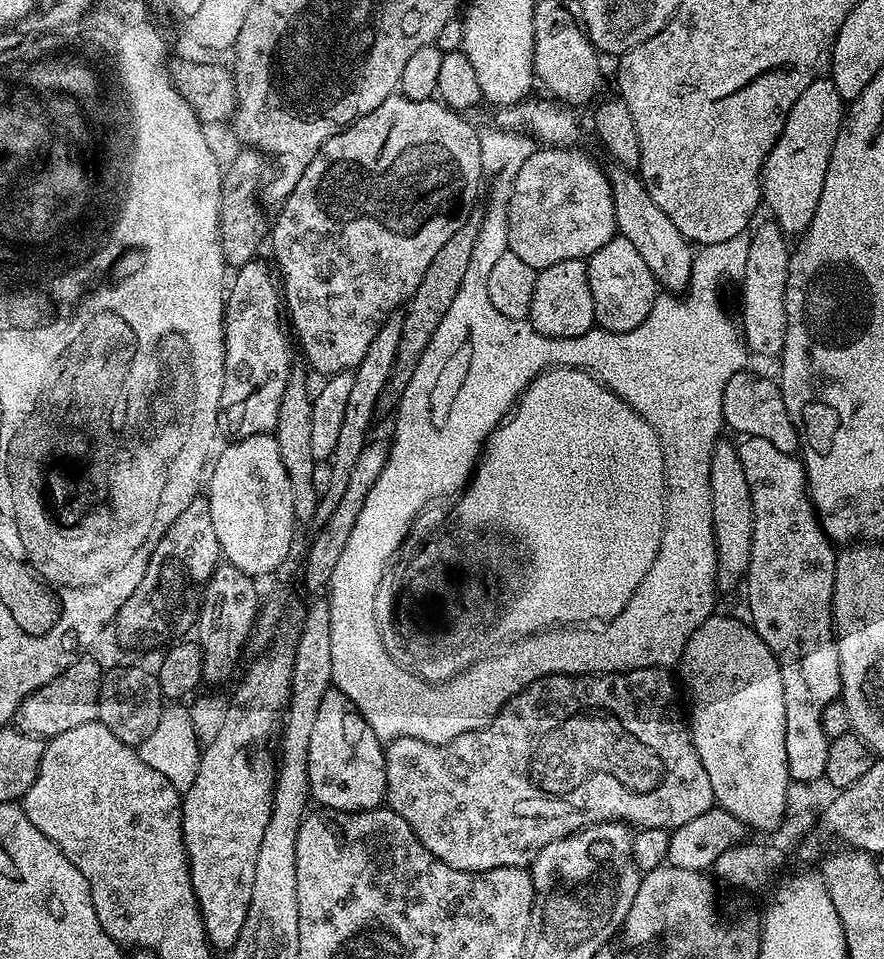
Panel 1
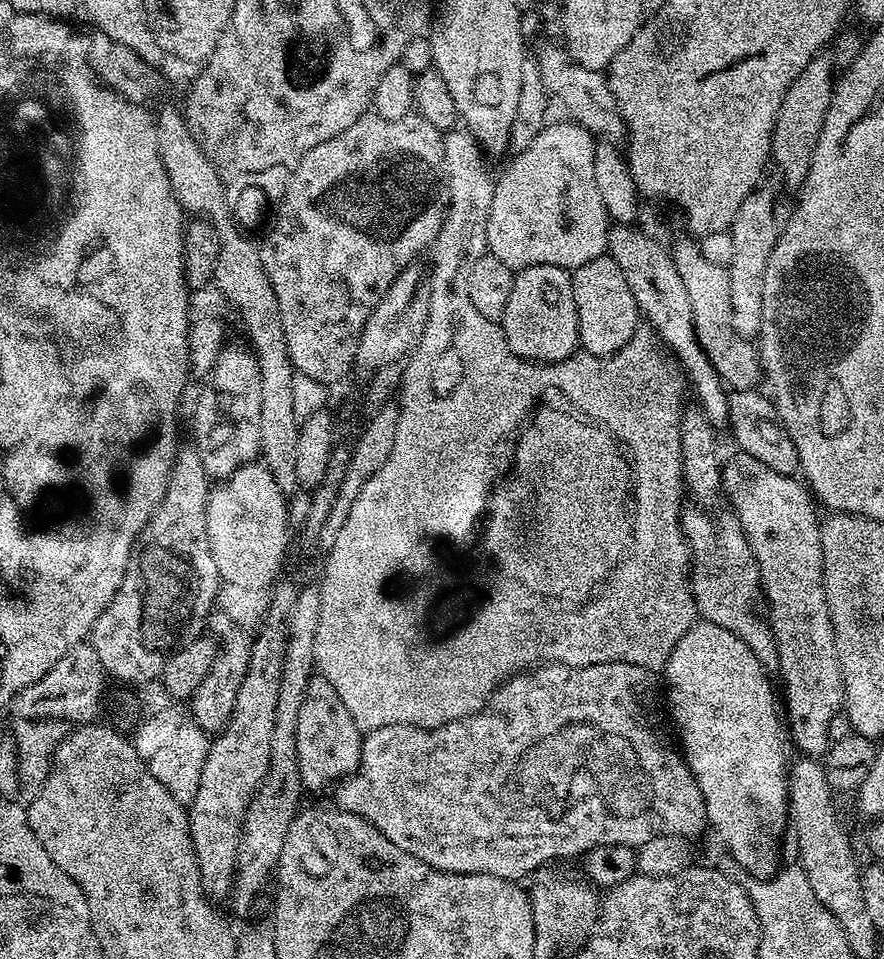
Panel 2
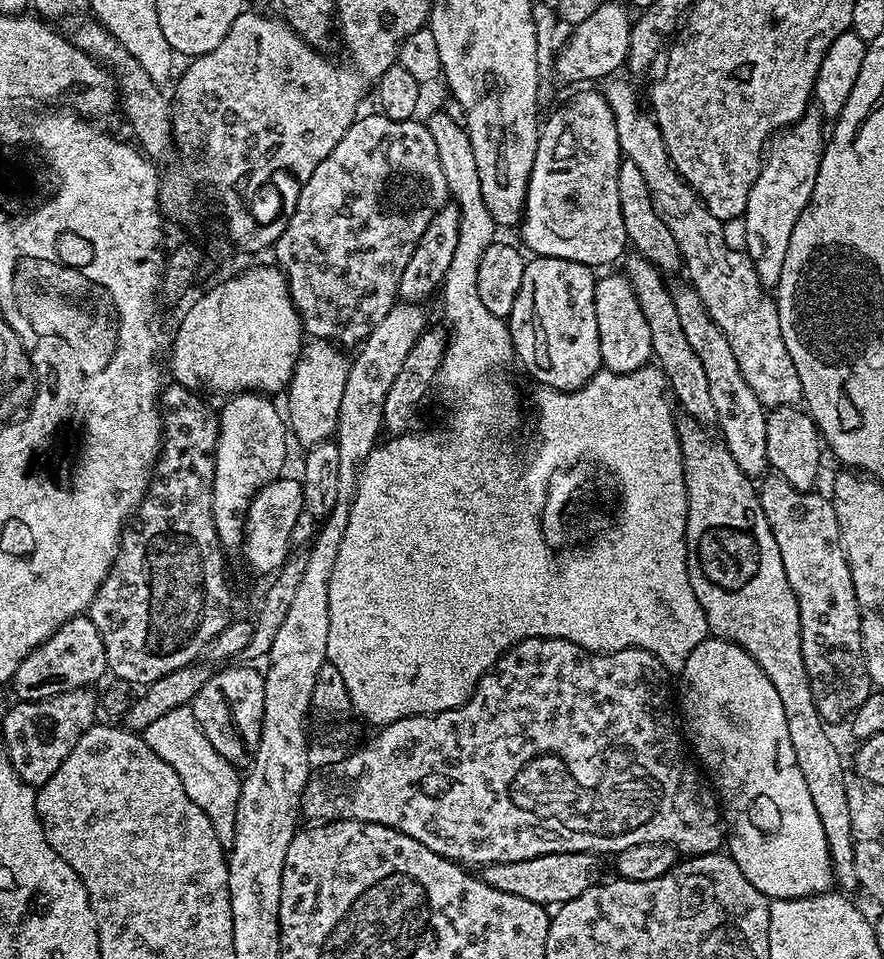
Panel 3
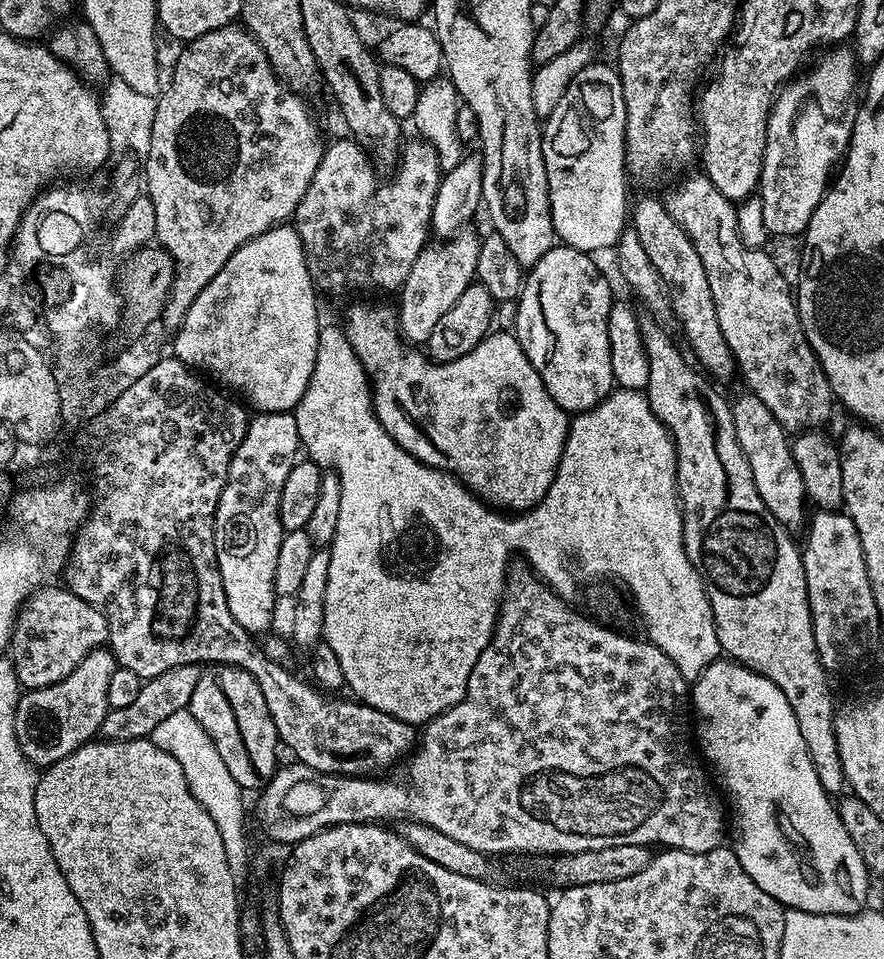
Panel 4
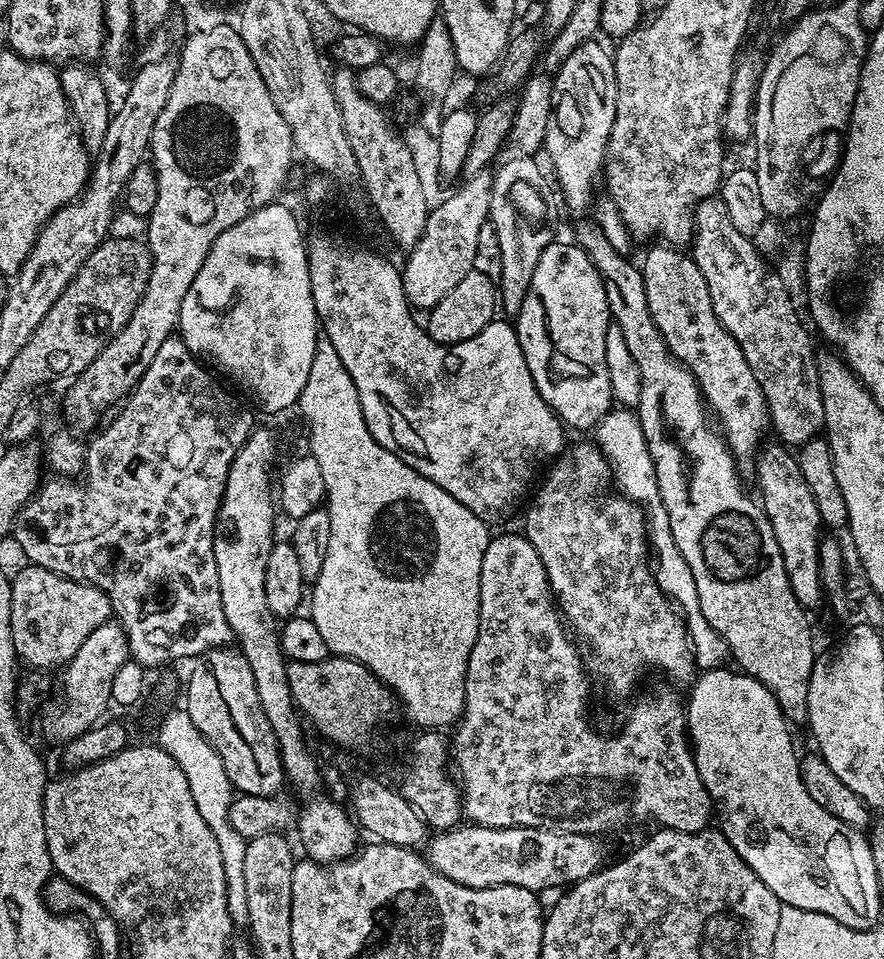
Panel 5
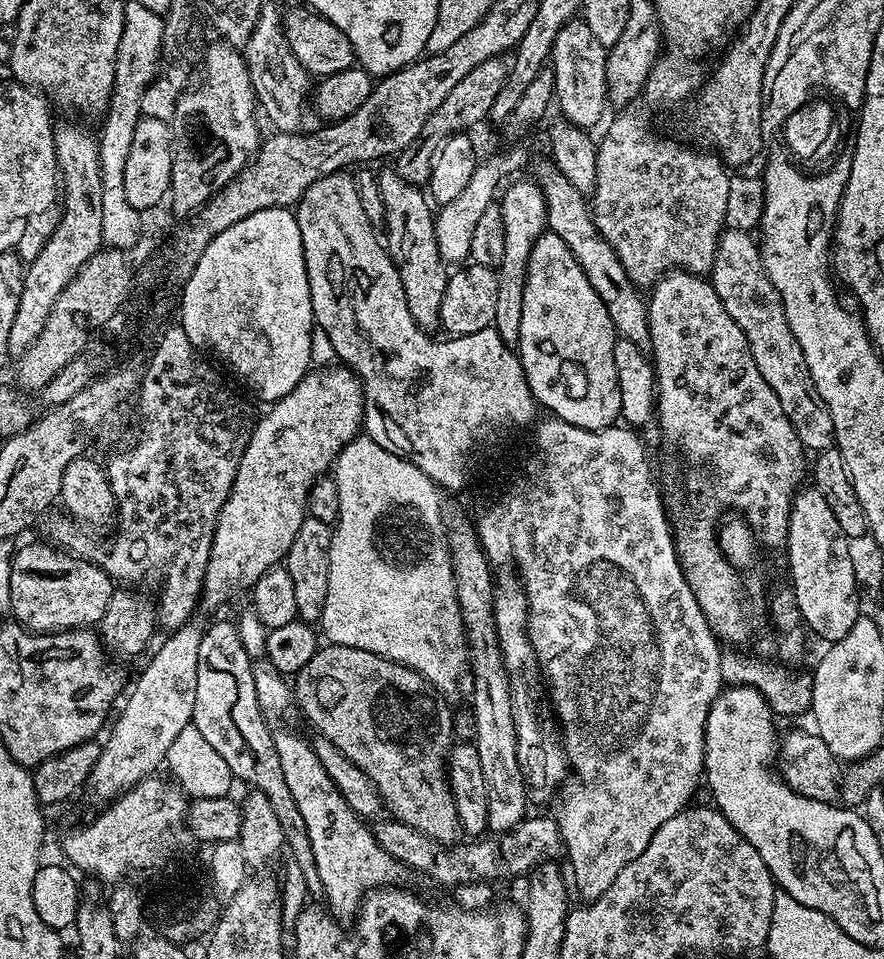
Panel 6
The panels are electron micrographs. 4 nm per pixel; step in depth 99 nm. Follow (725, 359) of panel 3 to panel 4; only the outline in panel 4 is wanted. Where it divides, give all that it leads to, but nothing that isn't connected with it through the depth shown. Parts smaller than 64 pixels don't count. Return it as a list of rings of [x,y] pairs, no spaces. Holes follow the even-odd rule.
[[[747,390],[741,392],[736,401],[731,401],[730,407],[738,446],[742,448],[742,454],[750,466],[754,486],[777,525],[789,526],[798,523],[800,519],[801,523],[806,516],[806,497],[802,478],[792,458],[789,439],[784,438],[786,429],[774,418],[774,414],[770,414],[770,410],[766,410],[766,406],[762,406],[758,397]]]

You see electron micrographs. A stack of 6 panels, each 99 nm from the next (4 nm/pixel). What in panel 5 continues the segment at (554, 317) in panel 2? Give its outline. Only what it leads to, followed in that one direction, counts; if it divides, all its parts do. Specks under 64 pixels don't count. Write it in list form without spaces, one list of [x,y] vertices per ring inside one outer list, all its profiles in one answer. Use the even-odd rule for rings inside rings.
[[[553,242],[546,246],[546,250],[542,250],[538,267],[534,269],[534,282],[530,282],[526,302],[522,302],[520,315],[515,317],[514,327],[538,394],[542,394],[545,402],[569,429],[595,429],[602,417],[613,411],[610,370],[606,370],[606,334],[609,323],[606,290],[594,262],[590,262],[588,255],[575,242]]]

